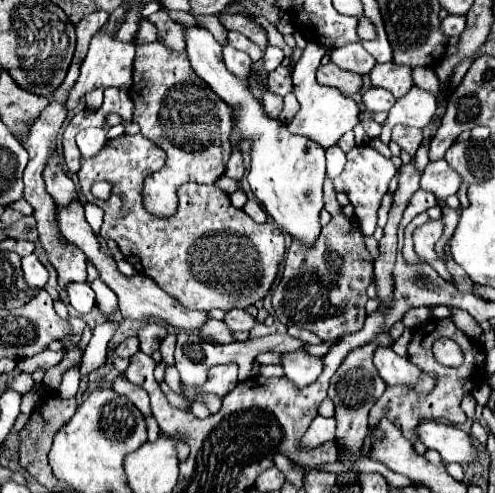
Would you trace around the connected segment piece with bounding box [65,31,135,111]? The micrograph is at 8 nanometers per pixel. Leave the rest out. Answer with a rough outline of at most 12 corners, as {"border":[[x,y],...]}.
{"border":[[91,39],[65,111],[95,89],[133,85],[133,43]]}

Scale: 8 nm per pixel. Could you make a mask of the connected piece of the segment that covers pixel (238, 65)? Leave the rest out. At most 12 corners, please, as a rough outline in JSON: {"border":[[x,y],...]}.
{"border":[[227,45],[223,59],[227,69],[241,79],[251,77],[247,53]]}

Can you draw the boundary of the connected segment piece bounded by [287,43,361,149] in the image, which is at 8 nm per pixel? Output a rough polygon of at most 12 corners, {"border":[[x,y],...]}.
{"border":[[309,43],[293,69],[292,134],[327,149],[359,123],[351,97],[317,83],[327,51]]}

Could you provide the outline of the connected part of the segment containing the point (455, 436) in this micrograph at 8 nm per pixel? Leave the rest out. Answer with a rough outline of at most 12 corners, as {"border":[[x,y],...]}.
{"border":[[421,419],[415,431],[443,463],[477,459],[469,433]]}

